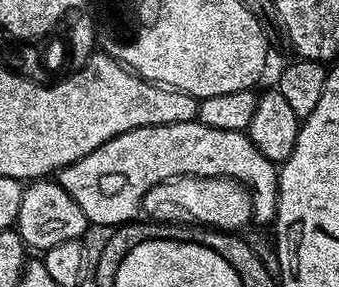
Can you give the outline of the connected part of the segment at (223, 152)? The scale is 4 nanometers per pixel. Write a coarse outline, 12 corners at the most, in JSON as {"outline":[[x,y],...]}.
{"outline":[[195,121],[120,133],[57,172],[86,220],[135,222],[182,175],[230,178],[253,222],[278,213],[276,164],[246,131]]}

